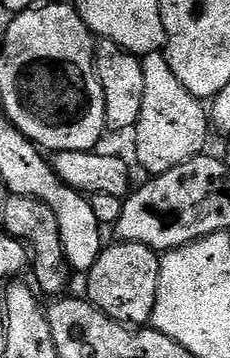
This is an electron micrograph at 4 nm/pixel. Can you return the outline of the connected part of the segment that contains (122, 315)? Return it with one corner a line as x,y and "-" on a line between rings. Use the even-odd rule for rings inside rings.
120,241
116,245
109,244
98,255
98,263
86,275
88,281
87,300
97,309
103,311
112,321
120,321
123,325
144,327
151,322
154,303
158,299
158,275
160,274
161,254
142,243

